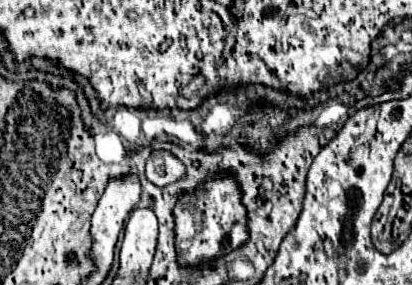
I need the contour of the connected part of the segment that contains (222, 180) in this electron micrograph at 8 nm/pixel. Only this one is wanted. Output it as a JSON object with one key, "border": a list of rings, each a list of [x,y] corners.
{"border":[[[225,173],[219,179],[205,183],[195,197],[183,197],[175,207],[175,233],[177,233],[177,253],[181,265],[201,267],[209,259],[229,253],[241,243],[247,241],[247,215],[241,203],[239,185],[233,179],[233,173]]]}

